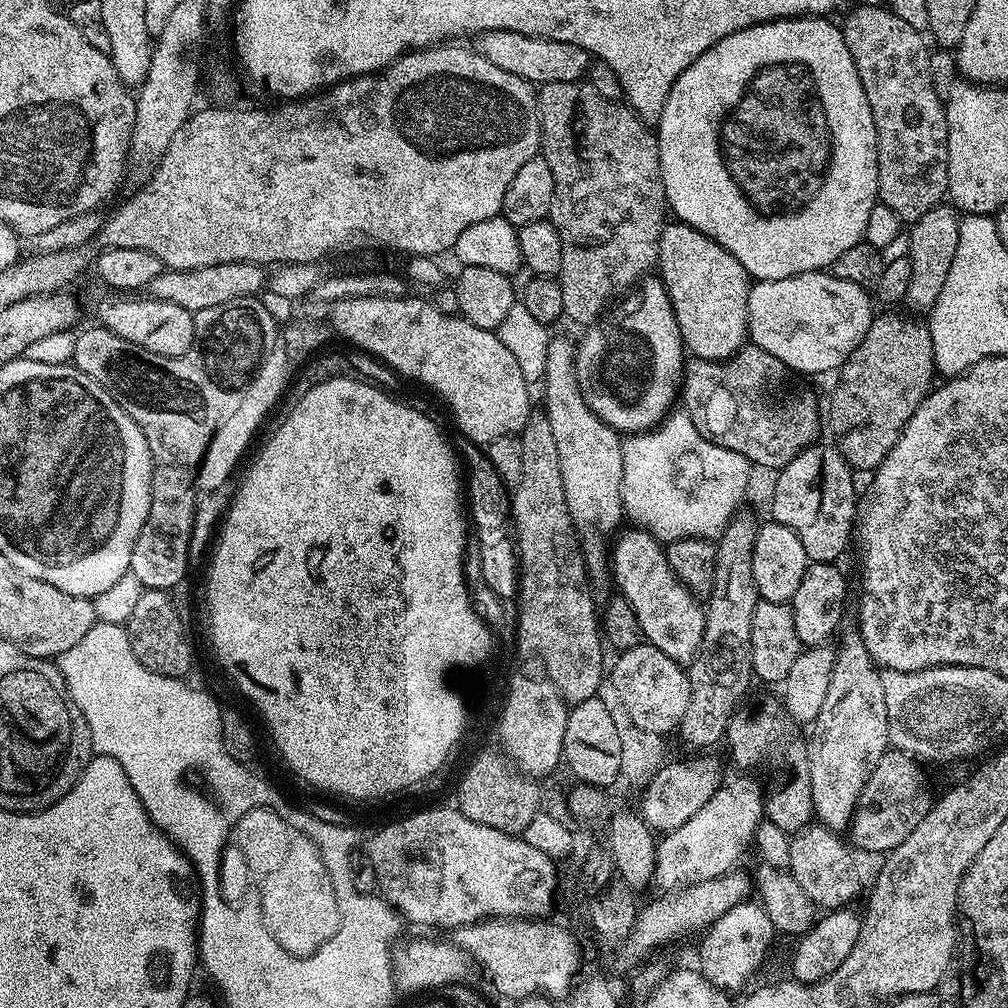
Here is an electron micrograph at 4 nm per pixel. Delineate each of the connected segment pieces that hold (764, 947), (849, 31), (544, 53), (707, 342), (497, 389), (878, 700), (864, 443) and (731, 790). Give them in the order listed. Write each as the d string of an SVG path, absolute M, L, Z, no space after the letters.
M745 902L726 910L726 914L708 925L703 936L698 971L713 987L732 994L735 988L742 987L763 966L774 929L766 910L759 903Z
M864 4L854 9L842 20L842 31L850 58L854 58L854 66L858 66L858 78L862 78L862 90L866 90L870 114L874 114L879 201L899 214L903 223L911 224L941 203L948 189L948 123L944 113L945 101L934 90L934 82L930 78L929 41L924 32L902 22L891 8L879 8L876 4Z
M506 30L483 33L479 40L480 55L494 62L498 70L506 70L506 74L518 74L518 78L530 81L533 86L550 82L583 81L590 63L588 52L582 50L582 46L574 46L570 42L547 40L541 36L527 36Z
M683 222L665 223L663 230L660 231L660 254L658 257L658 276L664 281L664 287L668 289L668 297L672 303L674 310L674 318L678 322L678 330L680 337L684 340L685 349L697 360L731 360L741 348L744 347L749 339L748 335L748 303L750 302L750 290L752 284L747 270L742 266L742 262L738 262L738 258L734 258L734 254L730 254L722 246L718 246L718 242L714 242L706 234L702 234L698 230L694 230L690 225Z
M415 294L398 298L346 298L331 305L330 312L330 327L336 336L340 335L354 347L385 360L394 371L433 388L448 403L460 432L473 443L487 446L503 436L516 436L524 431L528 417L533 415L532 400L528 397L530 385L522 378L514 354L502 346L493 329L474 326L459 314L444 314L435 308L431 299L419 300Z
M853 638L848 640L839 649L838 647L834 652L834 659L832 662L832 676L828 680L828 689L826 690L826 698L822 698L822 710L818 710L816 719L810 725L812 731L812 740L807 741L808 746L808 765L810 766L810 790L812 791L812 810L815 819L824 827L831 830L831 832L840 834L851 825L852 815L856 809L858 798L862 794L862 790L866 786L866 782L870 778L870 774L878 766L878 762L889 751L890 745L888 743L888 719L886 718L886 701L882 694L882 678L880 677L881 669L878 667L875 660L872 659L871 654L866 650L863 640Z
M884 310L872 321L866 338L848 355L845 364L840 365L835 377L836 389L832 392L832 409L827 409L826 420L832 423L832 432L836 435L835 447L839 448L849 468L857 473L868 472L880 467L898 442L906 422L918 410L918 406L933 387L936 363L932 357L932 339L927 323L920 324L915 315L899 316L896 310Z
M732 780L719 788L678 830L663 833L656 845L655 887L671 894L689 884L716 878L737 867L740 855L753 843L761 820L765 819L764 796L752 780Z

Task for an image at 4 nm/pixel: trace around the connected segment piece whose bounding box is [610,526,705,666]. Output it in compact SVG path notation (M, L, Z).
M639 526L629 529L629 532L621 531L615 537L616 548L614 544L610 552L611 579L620 587L617 588L619 595L625 596L632 603L634 614L638 614L643 639L658 646L662 654L674 658L681 666L687 666L696 659L702 642L705 609L674 574L668 564L665 545Z

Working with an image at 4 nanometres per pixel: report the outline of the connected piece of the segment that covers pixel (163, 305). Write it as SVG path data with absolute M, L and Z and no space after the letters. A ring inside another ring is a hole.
M104 294L96 304L96 316L101 325L109 329L118 338L134 342L159 356L181 356L190 350L196 340L196 321L193 313L174 306L174 302L162 302L151 298L125 298L120 294Z

